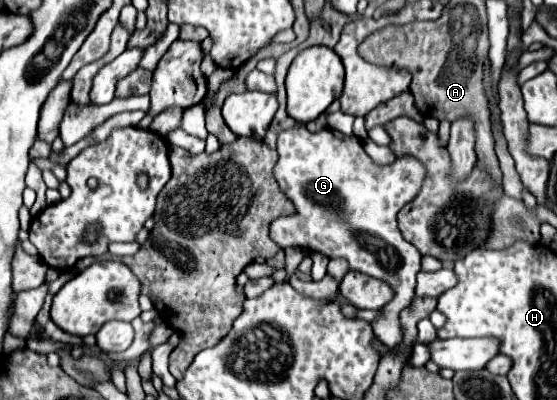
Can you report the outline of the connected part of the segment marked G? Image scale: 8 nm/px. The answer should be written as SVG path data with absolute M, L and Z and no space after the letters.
M305 125L281 131L277 139L277 153L279 161L273 167L273 177L279 183L281 191L295 203L297 213L273 221L273 225L269 227L269 237L281 249L301 247L305 251L319 251L329 259L347 259L353 271L361 271L365 275L387 281L395 289L395 299L381 309L381 317L375 319L371 325L383 345L395 347L401 341L399 313L415 297L415 275L421 271L421 253L403 239L401 231L397 229L397 213L401 205L413 201L413 197L417 195L425 177L423 165L413 157L401 157L391 165L377 165L365 153L361 139L345 137L331 129L311 133Z

